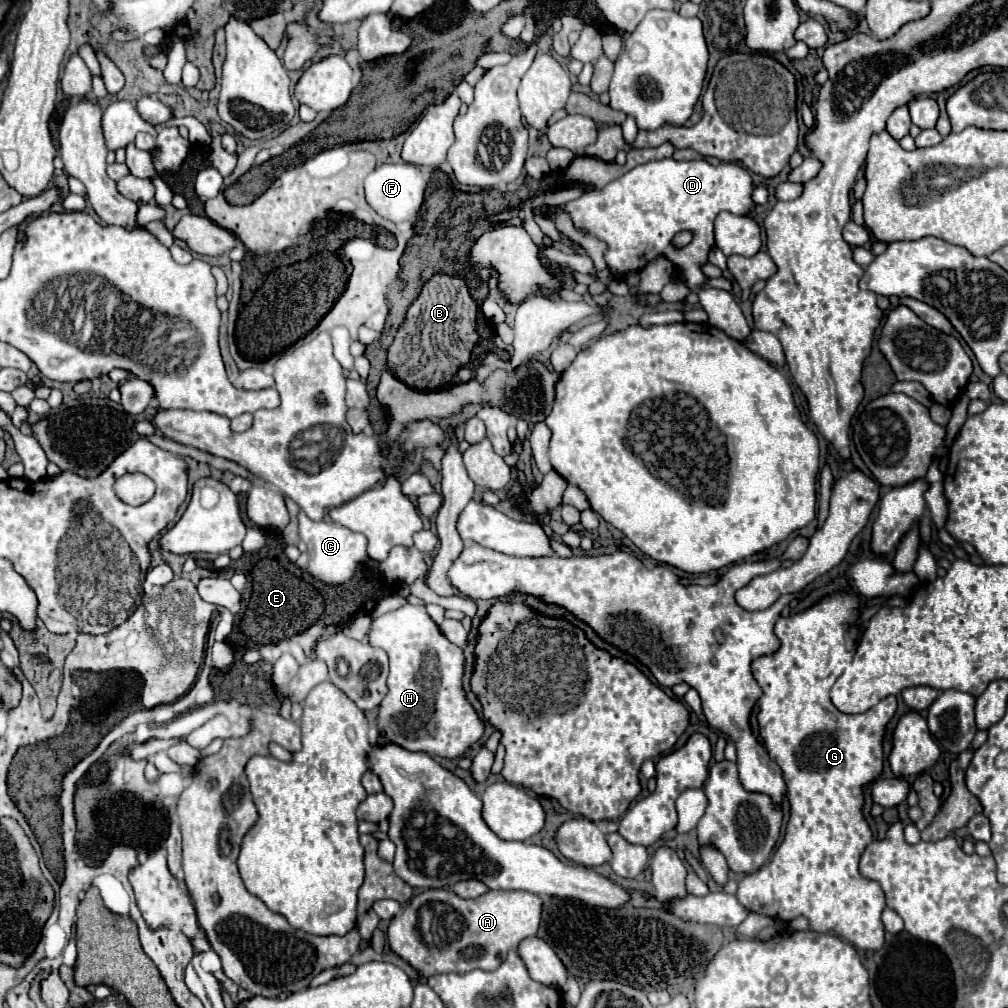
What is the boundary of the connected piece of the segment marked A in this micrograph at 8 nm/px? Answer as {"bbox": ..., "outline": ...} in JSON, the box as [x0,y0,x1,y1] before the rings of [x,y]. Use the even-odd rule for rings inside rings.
{"bbox":[387,890,541,976],"outline":[[[423,890],[411,898],[401,914],[397,914],[387,930],[391,950],[409,962],[421,976],[433,976],[443,972],[469,972],[475,968],[481,970],[495,970],[507,956],[511,948],[515,948],[523,938],[535,936],[541,920],[541,898],[531,892],[521,890],[489,890],[479,898],[463,900],[455,896],[451,890]],[[429,902],[443,902],[453,904],[453,908],[465,918],[467,928],[447,946],[443,948],[429,948],[419,934],[419,908]]]}

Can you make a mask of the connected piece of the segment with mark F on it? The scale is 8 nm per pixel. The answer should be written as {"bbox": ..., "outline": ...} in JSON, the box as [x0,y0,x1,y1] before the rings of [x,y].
{"bbox":[365,162,427,224],"outline":[[[405,162],[383,164],[365,178],[365,200],[381,218],[397,224],[405,220],[413,220],[417,216],[423,204],[425,186],[427,186],[427,180],[417,166],[405,164]]]}

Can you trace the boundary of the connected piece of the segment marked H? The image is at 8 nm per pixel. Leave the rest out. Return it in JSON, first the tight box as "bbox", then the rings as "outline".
{"bbox":[369,604,485,758],"outline":[[[405,604],[393,612],[377,616],[371,624],[369,644],[375,648],[383,648],[389,654],[389,666],[391,666],[387,678],[389,692],[379,706],[379,720],[377,720],[377,730],[383,730],[387,740],[407,750],[423,750],[427,754],[439,754],[443,758],[459,758],[481,740],[485,724],[475,714],[473,706],[467,702],[465,692],[461,688],[461,676],[465,666],[463,650],[451,644],[441,634],[437,624],[425,612],[425,606]]]}

